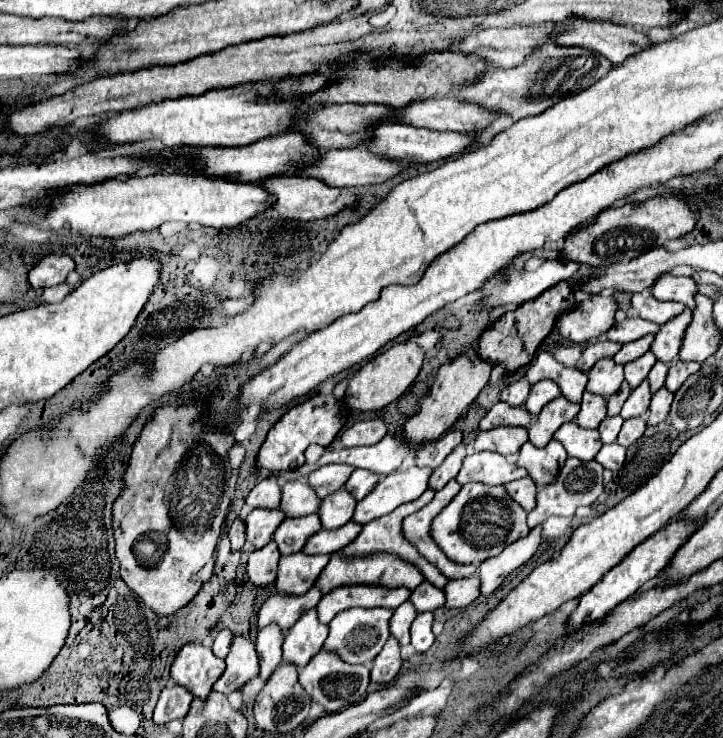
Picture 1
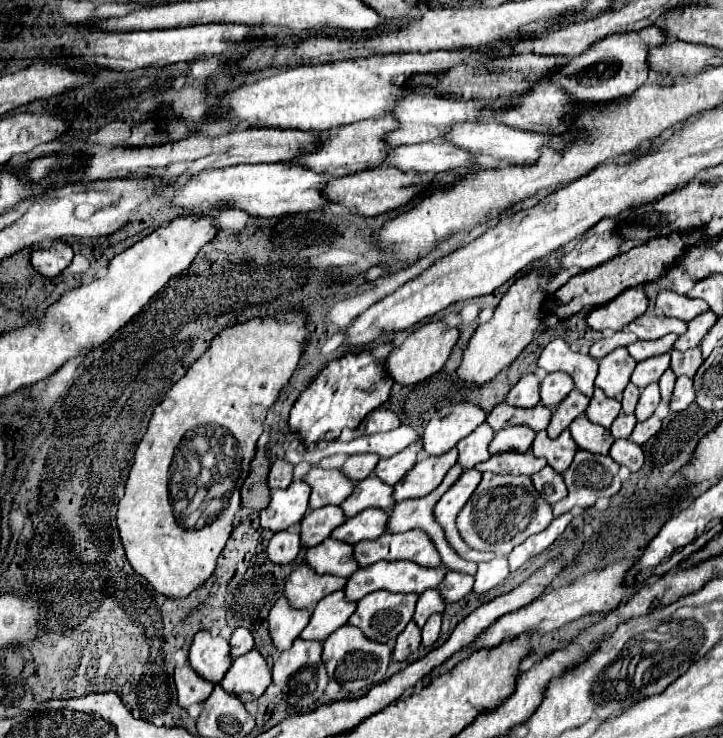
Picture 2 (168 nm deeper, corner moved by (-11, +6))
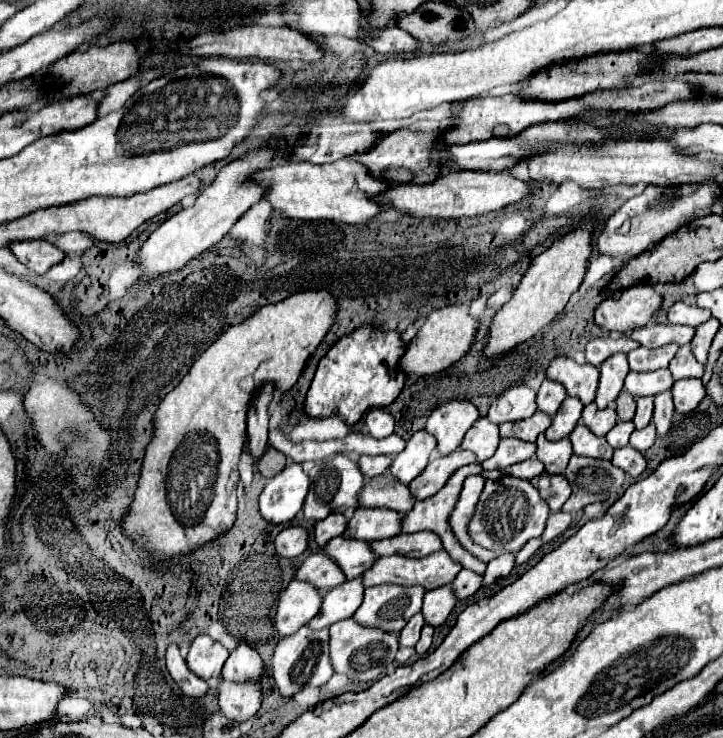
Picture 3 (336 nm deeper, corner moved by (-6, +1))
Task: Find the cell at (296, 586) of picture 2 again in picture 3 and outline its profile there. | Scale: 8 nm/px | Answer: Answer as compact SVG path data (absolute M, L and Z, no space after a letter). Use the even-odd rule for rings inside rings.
M314 553L302 563L302 567L296 573L296 579L312 583L320 593L326 593L328 589L344 583L346 575L334 563L334 559L330 559L324 553Z

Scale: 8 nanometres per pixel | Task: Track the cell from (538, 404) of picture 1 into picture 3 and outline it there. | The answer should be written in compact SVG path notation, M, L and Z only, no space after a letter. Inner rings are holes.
M544 379L542 381L542 387L540 387L538 395L536 395L536 403L538 403L538 409L540 411L544 411L546 415L554 417L556 411L558 411L558 407L562 405L562 401L566 397L568 397L566 395L566 389L560 383L550 381L550 379Z

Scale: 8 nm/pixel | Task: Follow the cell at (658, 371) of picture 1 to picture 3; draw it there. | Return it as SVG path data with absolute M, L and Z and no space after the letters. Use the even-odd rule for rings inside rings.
M664 391L656 397L654 401L654 425L658 435L664 435L672 427L672 417L674 417L674 405L672 405L672 395L670 391Z

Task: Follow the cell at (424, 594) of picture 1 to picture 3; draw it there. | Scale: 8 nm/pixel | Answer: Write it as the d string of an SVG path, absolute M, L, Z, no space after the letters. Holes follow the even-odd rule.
M462 569L462 571L458 573L458 577L454 579L452 587L454 587L458 599L466 599L466 597L474 595L474 593L482 587L482 575L478 575L478 573L474 573L474 571Z

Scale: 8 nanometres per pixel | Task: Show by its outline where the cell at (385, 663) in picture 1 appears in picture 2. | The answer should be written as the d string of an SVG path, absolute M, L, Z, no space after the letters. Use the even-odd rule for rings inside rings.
M409 622L407 628L397 636L395 648L391 654L393 662L405 662L413 650L417 650L421 644L421 630L417 628L415 622Z

